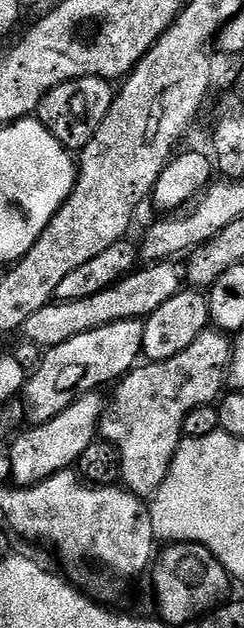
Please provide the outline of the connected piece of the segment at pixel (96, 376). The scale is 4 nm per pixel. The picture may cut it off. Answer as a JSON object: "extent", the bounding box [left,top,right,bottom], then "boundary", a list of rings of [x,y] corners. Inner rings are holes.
{"extent":[24,319,144,424],"boundary":[[[125,319],[112,325],[100,325],[100,329],[88,329],[64,345],[49,348],[42,356],[42,362],[33,368],[24,388],[26,411],[31,424],[52,421],[64,409],[68,409],[80,397],[95,394],[98,387],[109,388],[117,384],[129,371],[139,366],[143,358],[144,322],[140,319]]]}

